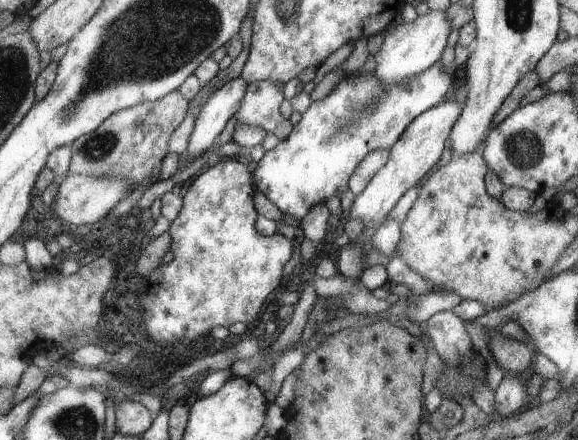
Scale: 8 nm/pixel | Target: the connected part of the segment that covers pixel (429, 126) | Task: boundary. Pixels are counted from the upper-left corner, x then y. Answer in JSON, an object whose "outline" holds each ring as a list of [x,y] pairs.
{"outline":[[[445,99],[417,116],[408,125],[401,139],[389,149],[389,161],[376,173],[364,191],[355,197],[351,210],[347,211],[345,216],[349,219],[361,219],[364,227],[383,221],[387,213],[395,207],[395,203],[405,195],[405,191],[415,187],[437,165],[437,161],[441,159],[445,151],[445,141],[450,136],[449,131],[460,119],[464,105],[465,103],[455,99]]]}

